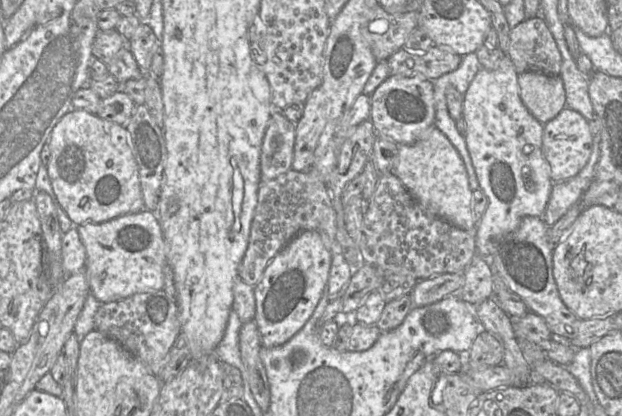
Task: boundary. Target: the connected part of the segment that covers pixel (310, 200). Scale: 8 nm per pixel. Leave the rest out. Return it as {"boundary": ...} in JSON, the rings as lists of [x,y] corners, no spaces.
{"boundary":[[[290,169],[272,180],[260,180],[249,243],[238,269],[238,278],[252,287],[257,285],[271,260],[305,230],[317,232],[330,252],[340,252],[336,241],[336,213],[327,186],[318,173],[313,169]]]}

